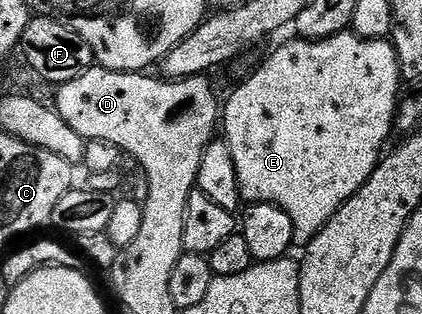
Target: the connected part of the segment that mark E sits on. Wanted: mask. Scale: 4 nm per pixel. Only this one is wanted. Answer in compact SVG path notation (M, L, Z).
M349 30L340 32L321 41L293 41L278 47L234 92L230 100L225 100L224 110L220 115L220 123L226 132L224 138L232 149L232 161L236 161L236 177L240 185L240 193L247 204L275 203L288 217L292 217L294 237L299 244L305 245L314 238L324 225L337 211L356 194L362 186L372 177L372 173L378 167L384 152L387 150L386 142L390 139L390 131L395 130L394 114L398 111L400 90L398 86L404 83L402 70L398 64L398 54L390 39L362 39L359 35Z

